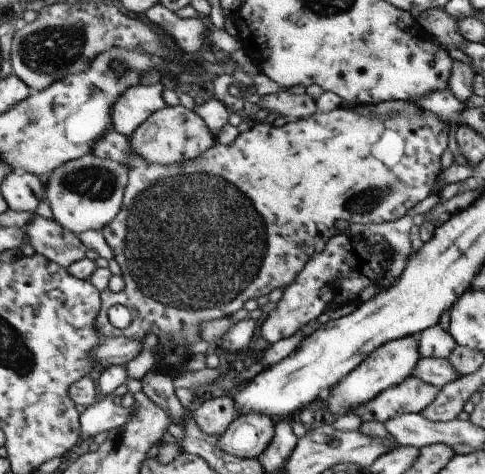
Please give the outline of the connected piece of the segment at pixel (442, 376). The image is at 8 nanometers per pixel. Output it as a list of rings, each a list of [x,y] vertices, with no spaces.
[[[421,357],[412,376],[442,390],[444,385],[456,381],[462,375],[456,373],[449,358]]]

